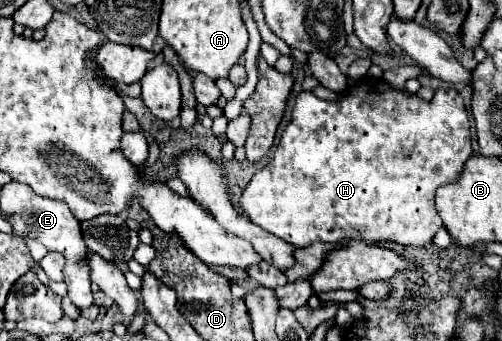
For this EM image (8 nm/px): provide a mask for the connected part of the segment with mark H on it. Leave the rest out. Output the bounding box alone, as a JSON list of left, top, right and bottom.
[241,78,473,248]

